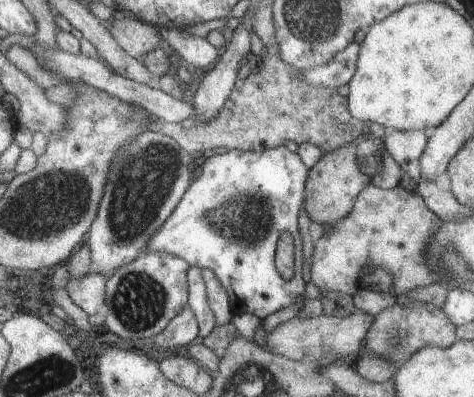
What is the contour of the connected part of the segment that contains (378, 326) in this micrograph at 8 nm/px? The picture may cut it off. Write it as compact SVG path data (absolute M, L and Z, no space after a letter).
M407 300L381 311L375 317L366 336L365 349L390 360L397 371L413 353L426 346L447 348L455 344L458 341L456 329L441 308L416 300Z

